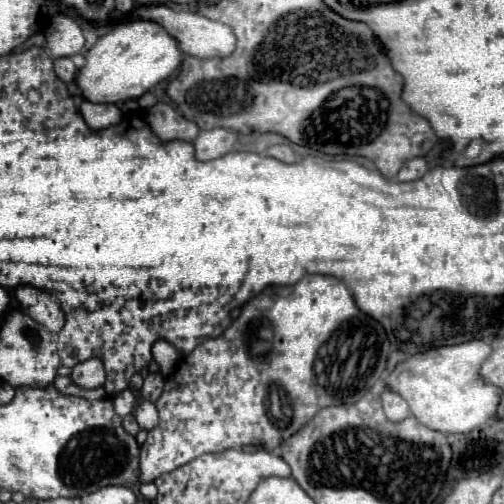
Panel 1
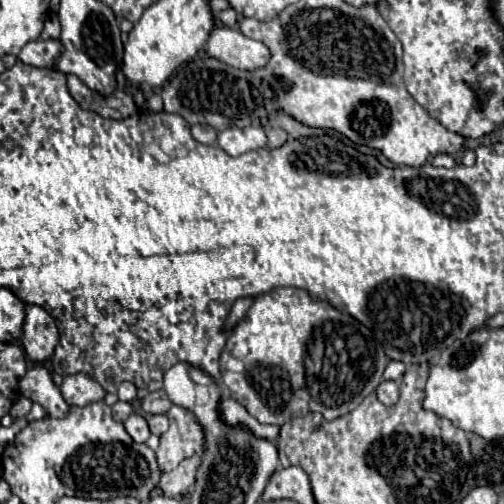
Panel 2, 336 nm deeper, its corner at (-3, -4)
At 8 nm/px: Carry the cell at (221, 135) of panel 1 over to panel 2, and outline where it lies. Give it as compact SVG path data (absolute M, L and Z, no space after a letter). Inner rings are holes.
M228 128L218 132L216 144L230 156L240 156L248 150L258 150L266 146L266 134L262 128Z

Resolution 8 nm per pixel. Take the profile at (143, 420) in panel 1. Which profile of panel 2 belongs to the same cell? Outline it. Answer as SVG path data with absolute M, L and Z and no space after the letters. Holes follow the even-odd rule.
M156 414L156 416L152 416L152 418L148 420L148 426L150 426L150 432L152 432L152 434L160 436L160 434L164 434L164 432L168 430L168 418L162 416L162 414Z

